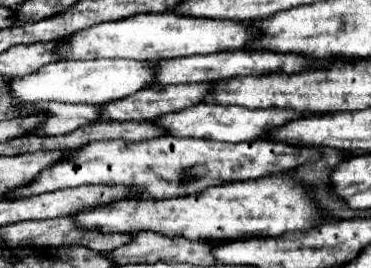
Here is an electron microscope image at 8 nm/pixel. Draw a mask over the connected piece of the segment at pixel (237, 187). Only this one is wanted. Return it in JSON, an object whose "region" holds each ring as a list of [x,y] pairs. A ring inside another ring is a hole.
{"region":[[[288,174],[278,176],[266,176],[258,180],[246,180],[236,184],[224,184],[220,188],[208,188],[200,192],[200,196],[182,196],[176,200],[120,200],[120,204],[104,204],[104,208],[88,208],[88,212],[76,212],[70,216],[78,228],[84,230],[96,230],[102,234],[136,234],[144,230],[152,230],[156,234],[168,236],[168,238],[186,238],[196,242],[226,242],[226,240],[246,240],[252,236],[280,236],[284,232],[294,230],[308,230],[312,224],[320,218],[320,212],[312,200],[312,196],[300,186],[300,182],[292,180]]]}

